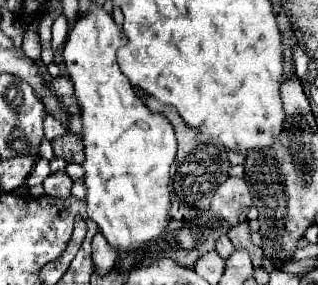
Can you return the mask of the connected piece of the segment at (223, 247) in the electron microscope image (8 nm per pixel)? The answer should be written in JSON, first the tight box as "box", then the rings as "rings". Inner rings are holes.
{"box":[215,235,233,259],"rings":[[[221,235],[219,239],[217,239],[217,243],[215,243],[215,251],[223,257],[223,259],[227,259],[231,253],[233,253],[233,245],[231,245],[231,241],[229,241],[229,237],[227,235]]]}

